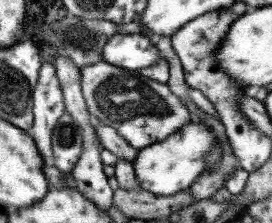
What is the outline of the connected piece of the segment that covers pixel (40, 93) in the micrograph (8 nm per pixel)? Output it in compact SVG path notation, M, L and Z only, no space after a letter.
M42 60L39 77L32 95L34 124L29 129L44 163L53 167L51 136L57 120L65 115L63 92L51 61Z

